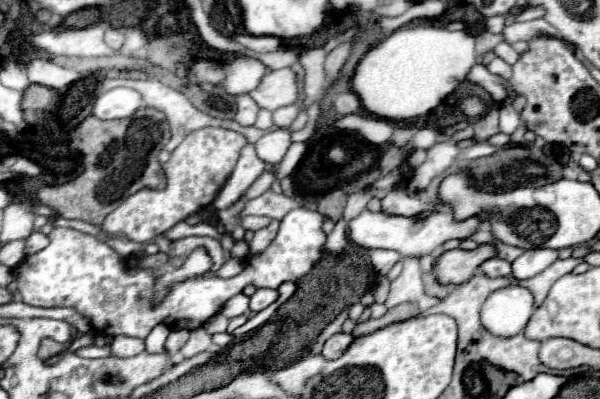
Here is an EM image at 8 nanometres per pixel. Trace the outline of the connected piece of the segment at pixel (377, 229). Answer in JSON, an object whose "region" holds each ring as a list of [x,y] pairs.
{"region":[[[362,211],[358,217],[348,221],[348,231],[350,231],[350,239],[354,239],[354,243],[358,243],[360,247],[366,249],[394,249],[404,257],[426,257],[432,255],[432,251],[446,243],[448,239],[466,239],[472,235],[472,231],[480,225],[478,217],[470,217],[470,221],[454,221],[454,217],[450,217],[450,213],[440,211],[434,213],[426,219],[406,219],[406,217],[390,217],[384,213],[372,213],[372,211]]]}

